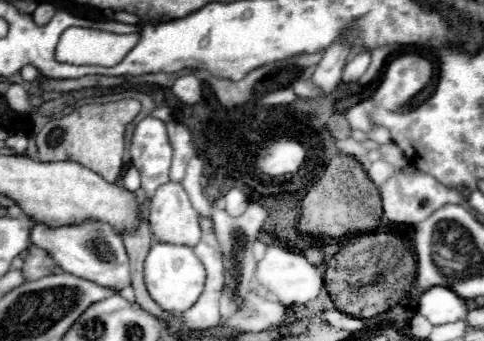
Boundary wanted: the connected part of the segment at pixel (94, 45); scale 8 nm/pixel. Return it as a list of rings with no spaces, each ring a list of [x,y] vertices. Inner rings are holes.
[[[83,28],[69,30],[57,44],[57,60],[74,65],[115,66],[137,42],[137,32],[111,34]]]

